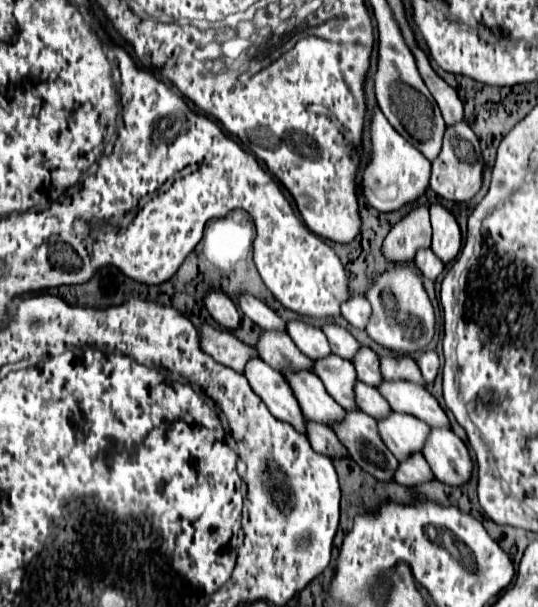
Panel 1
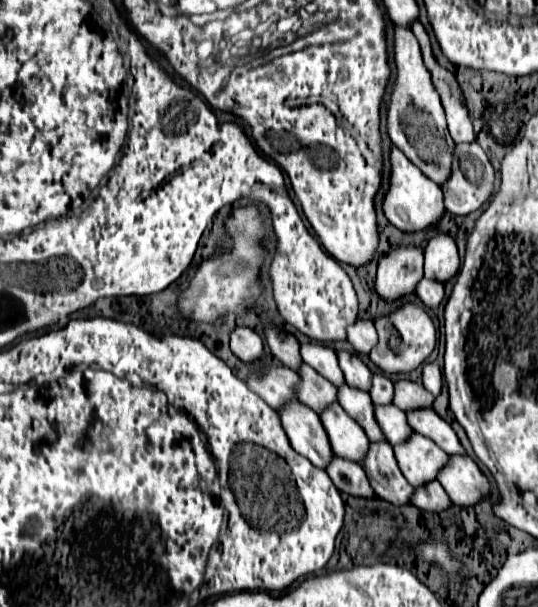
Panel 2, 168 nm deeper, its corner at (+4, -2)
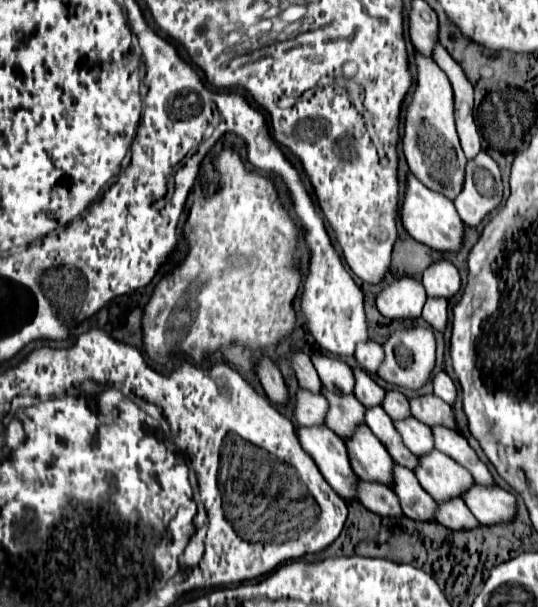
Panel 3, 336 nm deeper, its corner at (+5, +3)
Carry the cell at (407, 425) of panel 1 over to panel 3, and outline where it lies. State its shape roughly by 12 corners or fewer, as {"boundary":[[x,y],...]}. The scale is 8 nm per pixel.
{"boundary":[[440,450],[418,456],[414,474],[434,500],[460,496],[472,474]]}

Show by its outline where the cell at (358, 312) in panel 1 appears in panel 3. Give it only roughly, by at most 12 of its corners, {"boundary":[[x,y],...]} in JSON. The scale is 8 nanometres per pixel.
{"boundary":[[368,338],[356,346],[354,358],[374,374],[384,360],[384,350]]}

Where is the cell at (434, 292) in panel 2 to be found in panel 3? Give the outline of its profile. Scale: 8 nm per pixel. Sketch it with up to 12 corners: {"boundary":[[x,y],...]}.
{"boundary":[[428,298],[422,318],[436,330],[448,322],[448,302]]}

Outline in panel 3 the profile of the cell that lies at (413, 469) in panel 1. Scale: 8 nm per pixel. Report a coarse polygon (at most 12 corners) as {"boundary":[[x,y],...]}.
{"boundary":[[460,498],[436,502],[436,520],[450,530],[478,526]]}

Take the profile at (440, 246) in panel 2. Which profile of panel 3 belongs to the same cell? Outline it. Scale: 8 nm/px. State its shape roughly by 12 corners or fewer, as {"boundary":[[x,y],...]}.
{"boundary":[[434,260],[422,274],[428,296],[450,298],[460,290],[458,268]]}

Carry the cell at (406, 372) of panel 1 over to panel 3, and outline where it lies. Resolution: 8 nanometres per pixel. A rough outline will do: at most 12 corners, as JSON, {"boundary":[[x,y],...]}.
{"boundary":[[434,394],[410,398],[410,414],[428,426],[456,428],[450,404]]}

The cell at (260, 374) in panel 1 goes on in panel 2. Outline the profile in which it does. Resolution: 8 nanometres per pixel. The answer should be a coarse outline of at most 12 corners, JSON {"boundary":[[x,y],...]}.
{"boundary":[[289,401],[279,417],[291,447],[325,469],[329,437],[319,415]]}

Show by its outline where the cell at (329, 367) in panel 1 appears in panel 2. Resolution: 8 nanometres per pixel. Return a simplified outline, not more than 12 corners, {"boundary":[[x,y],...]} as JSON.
{"boundary":[[343,385],[339,405],[365,429],[385,439],[369,393]]}

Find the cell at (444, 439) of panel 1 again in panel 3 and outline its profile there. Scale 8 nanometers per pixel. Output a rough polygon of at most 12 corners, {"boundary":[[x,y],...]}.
{"boundary":[[498,484],[474,486],[460,498],[480,524],[508,522],[516,498]]}

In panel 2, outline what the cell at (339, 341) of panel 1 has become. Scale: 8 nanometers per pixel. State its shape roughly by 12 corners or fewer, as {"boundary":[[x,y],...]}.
{"boundary":[[339,351],[349,387],[369,391],[373,373],[353,353]]}

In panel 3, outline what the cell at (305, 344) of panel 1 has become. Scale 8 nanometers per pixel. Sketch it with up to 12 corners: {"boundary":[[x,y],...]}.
{"boundary":[[330,354],[312,356],[328,390],[352,392],[352,368]]}

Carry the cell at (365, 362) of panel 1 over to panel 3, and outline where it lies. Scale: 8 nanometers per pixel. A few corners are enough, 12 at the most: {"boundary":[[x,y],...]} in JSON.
{"boundary":[[388,390],[382,402],[386,414],[408,416],[408,398],[398,390]]}

